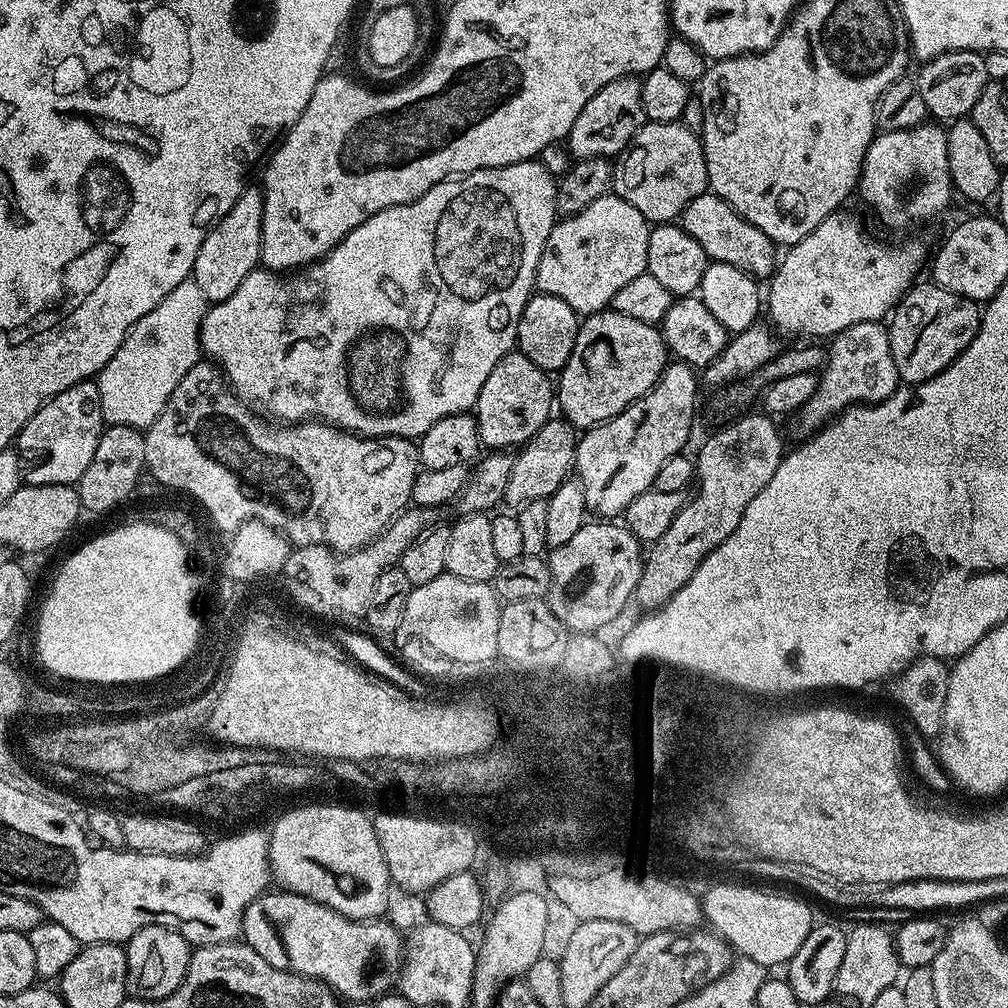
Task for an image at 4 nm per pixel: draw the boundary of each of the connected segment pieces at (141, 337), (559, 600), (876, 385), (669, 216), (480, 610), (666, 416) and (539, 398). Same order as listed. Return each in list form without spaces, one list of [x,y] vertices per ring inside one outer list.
[[[189,278],[178,282],[178,286],[174,286],[174,290],[170,290],[170,294],[166,294],[166,298],[162,298],[154,310],[150,310],[150,314],[146,314],[128,331],[122,346],[114,350],[114,358],[106,362],[96,380],[105,425],[117,424],[146,430],[156,421],[170,394],[174,394],[174,386],[178,386],[178,382],[182,382],[182,378],[186,378],[188,371],[201,359],[200,327],[209,307],[210,302],[202,294],[198,282]]]
[[[585,522],[570,542],[551,549],[546,556],[550,566],[548,608],[569,633],[599,633],[600,628],[619,618],[624,603],[633,599],[640,581],[641,540],[627,526],[596,523],[600,524]]]
[[[871,320],[850,326],[831,337],[826,348],[826,363],[819,373],[816,392],[798,411],[800,428],[811,434],[824,427],[834,416],[854,404],[877,404],[896,391],[901,383],[894,358],[890,354],[888,329],[883,323]]]
[[[683,122],[644,123],[632,135],[632,141],[619,160],[620,165],[617,163],[612,169],[611,191],[630,202],[630,206],[653,225],[675,221],[687,204],[709,191],[704,147],[700,145],[699,135]]]
[[[444,571],[438,578],[433,578],[430,582],[426,582],[422,586],[412,589],[410,598],[406,598],[406,610],[404,611],[404,622],[402,632],[405,637],[416,636],[426,641],[433,647],[437,657],[443,658],[445,661],[458,665],[460,662],[481,662],[487,659],[497,659],[498,656],[498,618],[500,617],[500,609],[502,601],[496,595],[496,591],[492,588],[491,583],[483,584],[482,582],[470,582],[466,578],[458,578],[454,574]]]
[[[672,362],[665,367],[663,374],[660,375],[658,383],[651,388],[646,395],[638,398],[626,410],[622,410],[614,418],[604,421],[603,424],[597,424],[594,428],[589,428],[576,441],[576,459],[574,461],[574,476],[579,481],[582,494],[585,498],[585,506],[589,513],[597,512],[600,518],[616,518],[619,517],[630,502],[634,502],[634,498],[638,498],[638,494],[649,491],[652,488],[654,478],[658,478],[658,469],[662,467],[662,462],[666,462],[666,458],[674,458],[681,455],[685,451],[684,443],[688,440],[688,435],[692,432],[692,419],[696,416],[696,380],[698,384],[698,376],[691,364],[682,364]]]
[[[520,351],[505,354],[490,370],[486,382],[476,399],[474,415],[481,445],[488,450],[519,449],[553,415],[554,384],[549,373],[544,372]]]

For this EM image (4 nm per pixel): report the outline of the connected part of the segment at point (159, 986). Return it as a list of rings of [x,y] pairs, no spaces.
[[[151,924],[138,930],[126,941],[127,995],[137,1000],[161,1000],[174,994],[182,986],[182,978],[186,978],[193,951],[193,945],[182,934],[166,926]]]

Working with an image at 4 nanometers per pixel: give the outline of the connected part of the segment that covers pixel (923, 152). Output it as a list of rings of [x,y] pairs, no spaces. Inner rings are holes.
[[[939,123],[880,132],[866,150],[860,171],[858,196],[888,228],[904,228],[915,220],[932,220],[948,208],[954,197],[948,157],[948,134]]]

